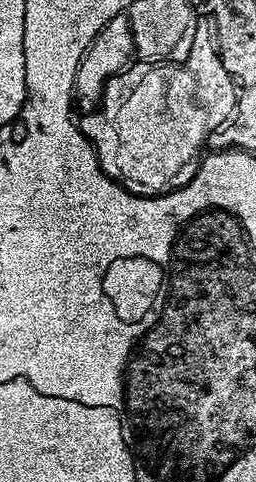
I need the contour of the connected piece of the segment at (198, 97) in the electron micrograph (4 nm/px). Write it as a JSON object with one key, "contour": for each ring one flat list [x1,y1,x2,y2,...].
{"contour":[[208,26,199,27,192,32,193,44,189,47,189,56,185,63,176,67,171,63,173,61,162,62,157,65,162,67,155,68,153,75,149,72,148,62,138,62,138,67,126,66,124,71,118,71,105,82,105,92,101,95,99,106,85,113,82,119,80,116,81,134,93,146,93,152,97,154,97,164,106,175,128,185,133,195,165,195,168,191,177,191,184,187,191,172,196,170,202,154,201,146,207,143,214,131,224,128,234,114,237,92,233,79,227,69,223,69,214,32]]}

